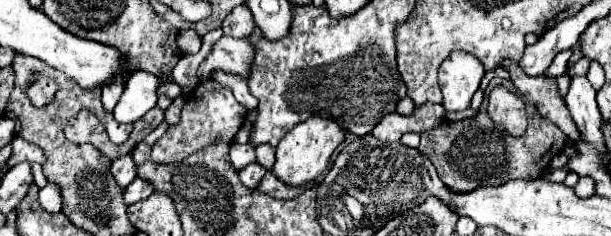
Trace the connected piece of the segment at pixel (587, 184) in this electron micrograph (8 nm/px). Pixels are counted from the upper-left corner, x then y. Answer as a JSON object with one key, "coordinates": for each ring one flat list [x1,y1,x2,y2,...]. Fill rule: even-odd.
{"coordinates":[[580,177,576,187,574,187,574,191,579,197,591,197,595,194,594,180,591,177]]}

